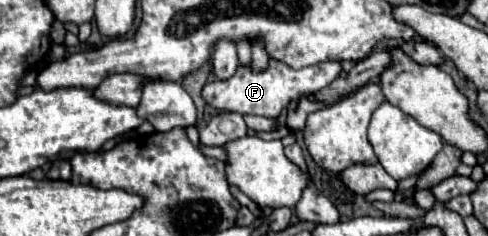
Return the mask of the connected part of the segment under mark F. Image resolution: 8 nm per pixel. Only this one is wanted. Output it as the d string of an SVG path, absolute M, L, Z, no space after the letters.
M269 58L269 66L261 72L255 72L251 66L239 64L237 72L231 78L207 82L203 88L203 98L207 104L211 104L217 110L277 118L281 114L283 106L287 106L287 102L291 98L297 98L303 94L313 94L313 92L327 88L333 80L337 80L341 76L341 72L343 72L341 62L321 62L321 64L315 64L309 68L293 70L287 64L281 64L273 58Z

